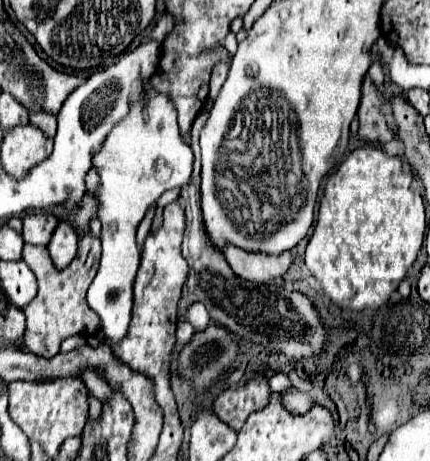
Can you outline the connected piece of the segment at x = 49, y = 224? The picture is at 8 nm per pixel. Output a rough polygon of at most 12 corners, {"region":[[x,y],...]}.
{"region":[[50,213],[24,217],[24,241],[46,247],[58,225]]}

